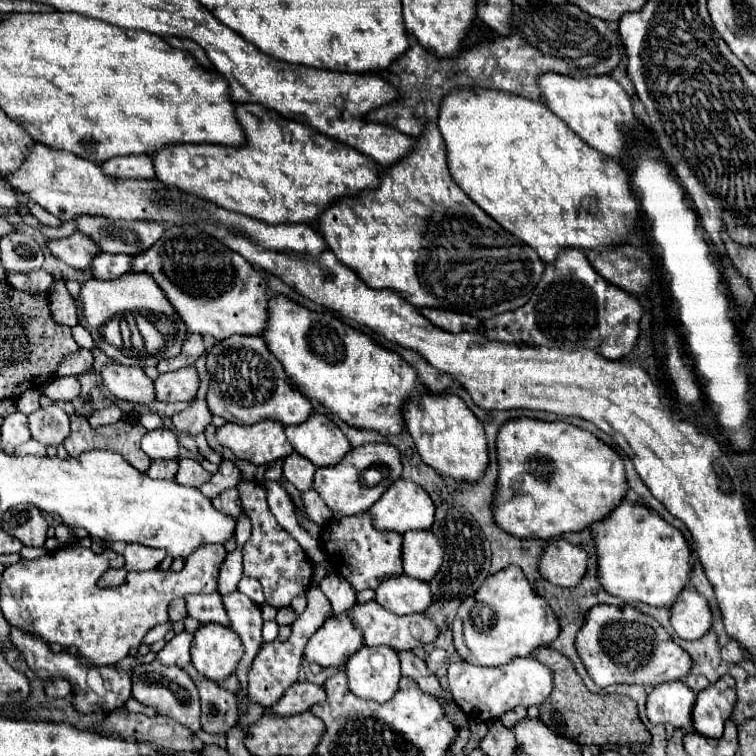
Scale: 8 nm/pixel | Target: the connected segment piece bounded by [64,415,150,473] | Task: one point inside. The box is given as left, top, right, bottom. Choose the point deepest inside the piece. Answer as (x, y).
(123, 437)

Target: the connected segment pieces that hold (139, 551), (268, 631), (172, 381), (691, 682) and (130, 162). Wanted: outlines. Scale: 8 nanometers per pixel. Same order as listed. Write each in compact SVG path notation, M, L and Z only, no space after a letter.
M110 543L110 549L126 559L128 571L148 571L156 569L166 557L164 549L152 549L138 543Z
M275 620L265 621L262 629L262 638L265 643L273 641L278 636L278 624Z
M182 367L174 373L162 373L154 385L156 385L156 397L158 401L192 401L198 391L198 373L194 367Z
M690 673L690 675L686 677L686 685L688 685L694 693L700 693L702 689L706 689L706 687L710 685L710 681L708 681L706 677L702 677L702 675L694 675L694 673Z
M126 155L108 159L108 163L100 165L104 175L112 179L154 179L154 163L148 155Z

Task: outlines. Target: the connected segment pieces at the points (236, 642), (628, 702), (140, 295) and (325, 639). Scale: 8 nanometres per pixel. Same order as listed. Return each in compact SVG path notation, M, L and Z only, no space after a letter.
M208 623L194 633L192 665L200 675L216 683L236 671L242 653L242 641L230 627Z
M538 647L534 657L548 665L554 673L554 689L540 705L540 721L558 735L576 739L582 745L648 745L652 741L648 729L638 717L634 699L626 695L596 695L586 689L572 661L552 647Z
M128 273L128 275L122 275L120 279L114 279L114 281L100 281L100 279L88 279L84 285L82 285L82 293L80 293L80 299L76 299L76 307L78 307L78 313L80 315L80 323L94 335L94 341L98 345L98 349L102 349L108 357L112 357L116 363L122 363L122 365L140 365L140 367L146 367L146 365L156 365L158 361L162 359L168 359L168 357L174 357L180 353L180 347L182 347L182 341L184 341L184 331L180 335L176 335L172 341L166 343L166 347L162 349L164 353L158 353L158 355L150 355L146 351L138 351L138 357L128 357L124 355L118 347L110 345L104 341L102 337L102 327L116 315L122 315L122 313L130 313L130 311L146 311L146 313L152 313L152 315L166 315L172 323L182 323L184 321L178 317L178 313L174 311L174 307L170 305L170 301L166 299L164 291L154 283L154 279L148 275L148 273Z
M346 613L332 615L308 641L304 655L320 667L342 667L364 645L362 631Z

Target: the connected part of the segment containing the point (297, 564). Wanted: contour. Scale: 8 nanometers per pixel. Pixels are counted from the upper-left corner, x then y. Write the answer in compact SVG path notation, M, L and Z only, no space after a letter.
M240 481L238 493L242 499L242 509L252 521L252 537L246 541L242 555L244 555L244 573L256 577L262 583L266 603L280 609L290 605L290 601L308 591L312 585L312 563L304 549L298 545L294 537L286 529L282 529L276 521L276 517L270 513L270 507L266 503L266 489L252 483L252 481Z

